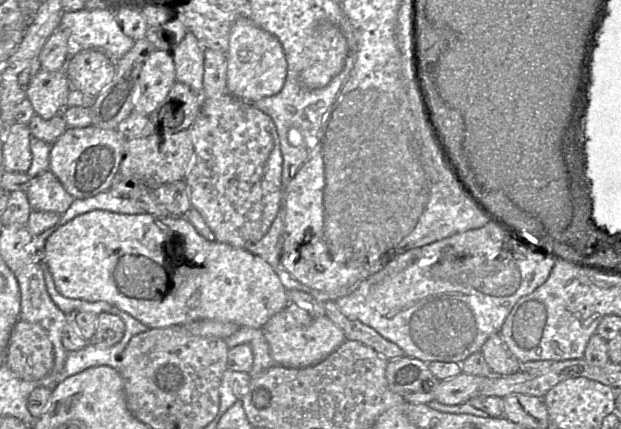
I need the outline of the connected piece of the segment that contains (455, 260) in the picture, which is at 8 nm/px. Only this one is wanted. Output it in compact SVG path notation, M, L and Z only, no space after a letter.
M491 218L481 228L456 233L428 245L398 253L382 269L362 281L352 293L338 298L335 302L343 315L372 327L384 338L398 345L406 356L426 363L431 361L462 363L471 354L481 351L482 346L491 335L500 333L505 319L517 301L532 293L547 280L556 259L551 254L530 247L502 223Z

